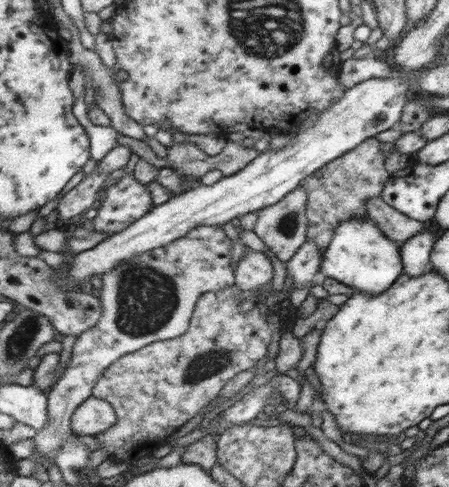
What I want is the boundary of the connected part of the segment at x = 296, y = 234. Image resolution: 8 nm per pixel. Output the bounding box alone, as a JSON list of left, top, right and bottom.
[252,184,307,263]

